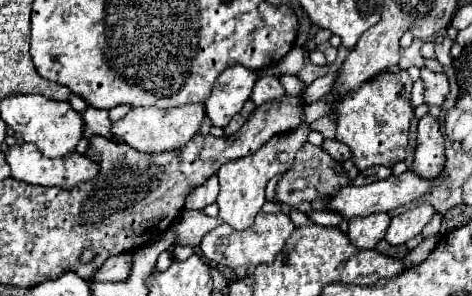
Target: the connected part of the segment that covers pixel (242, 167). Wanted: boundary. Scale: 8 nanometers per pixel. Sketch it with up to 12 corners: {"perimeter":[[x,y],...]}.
{"perimeter":[[312,129],[274,135],[218,171],[218,219],[254,223],[266,183],[286,173]]}

